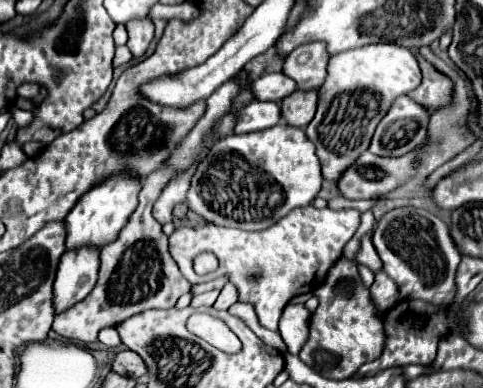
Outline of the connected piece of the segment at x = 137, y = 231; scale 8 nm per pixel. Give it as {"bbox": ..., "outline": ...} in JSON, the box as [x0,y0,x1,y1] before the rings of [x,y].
{"bbox":[53,79,241,345],"outline":[[[233,79],[223,83],[207,99],[207,111],[203,119],[199,119],[199,125],[195,125],[193,133],[189,133],[183,139],[183,145],[179,145],[179,149],[173,153],[173,157],[169,157],[167,165],[159,169],[159,173],[151,173],[151,177],[147,177],[139,193],[139,205],[135,213],[129,217],[129,223],[123,227],[119,241],[113,241],[111,245],[107,245],[107,249],[103,249],[101,253],[101,269],[99,269],[99,279],[97,279],[95,289],[89,293],[85,301],[81,301],[79,305],[73,305],[71,309],[55,317],[53,321],[55,333],[71,341],[79,341],[87,345],[87,343],[97,341],[97,333],[103,327],[115,327],[123,323],[125,319],[129,319],[131,315],[137,315],[147,309],[171,309],[175,307],[181,295],[191,291],[193,285],[183,277],[175,259],[171,257],[169,247],[167,247],[167,237],[161,231],[161,225],[151,217],[151,209],[153,209],[155,197],[159,197],[159,189],[167,185],[167,177],[171,177],[175,169],[183,169],[183,161],[191,157],[191,149],[199,149],[199,141],[203,141],[203,129],[207,129],[207,125],[215,125],[215,121],[223,113],[227,113],[239,89],[241,89],[239,83]]]}

